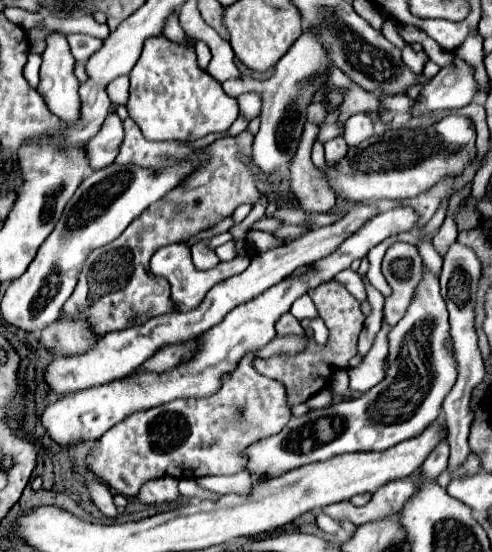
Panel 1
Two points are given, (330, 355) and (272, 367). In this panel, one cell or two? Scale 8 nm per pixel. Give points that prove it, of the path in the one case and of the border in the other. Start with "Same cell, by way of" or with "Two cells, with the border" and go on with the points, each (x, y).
Same cell, by way of (301, 360)

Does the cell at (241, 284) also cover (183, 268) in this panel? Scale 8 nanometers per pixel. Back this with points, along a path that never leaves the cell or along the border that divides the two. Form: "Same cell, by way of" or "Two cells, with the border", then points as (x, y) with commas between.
Two cells, with the border (176, 311), (185, 313), (197, 308), (209, 293), (209, 290), (215, 287), (215, 284), (244, 272), (249, 267), (250, 257)

